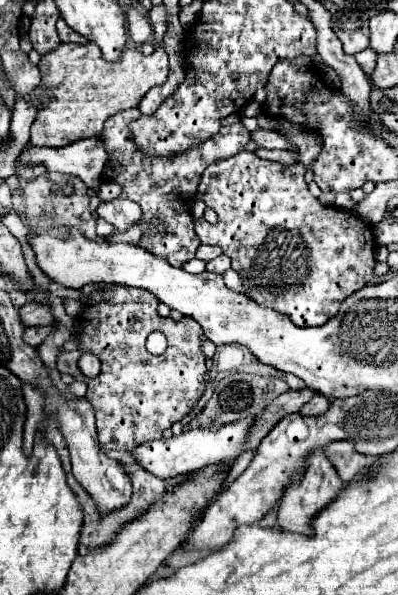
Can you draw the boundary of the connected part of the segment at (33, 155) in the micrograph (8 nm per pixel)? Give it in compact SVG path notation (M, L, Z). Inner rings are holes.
M81 139L67 147L27 147L19 161L29 165L43 165L47 171L59 171L77 175L85 185L97 189L99 187L99 175L103 171L103 165L107 161L109 153L105 153L105 147L101 145L101 139Z

